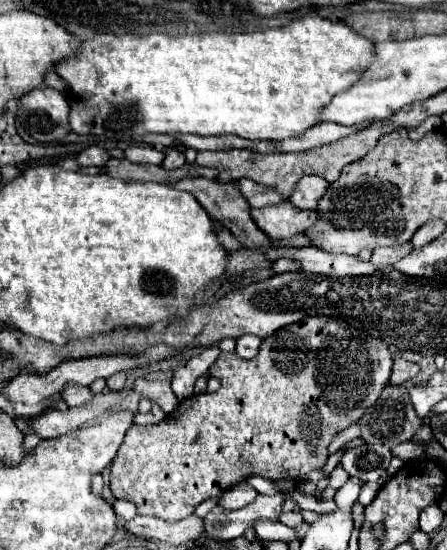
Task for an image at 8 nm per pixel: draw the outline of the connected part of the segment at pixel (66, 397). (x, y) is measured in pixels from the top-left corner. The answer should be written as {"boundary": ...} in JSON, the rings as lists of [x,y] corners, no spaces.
{"boundary":[[[69,385],[61,391],[63,395],[63,401],[69,405],[69,407],[77,407],[77,405],[83,405],[85,401],[91,401],[93,393],[89,391],[89,387],[81,387],[81,385]]]}

